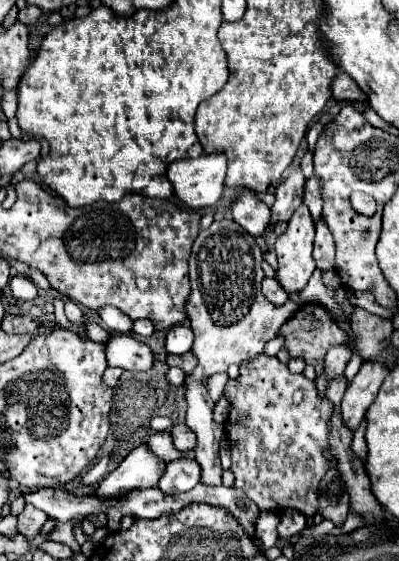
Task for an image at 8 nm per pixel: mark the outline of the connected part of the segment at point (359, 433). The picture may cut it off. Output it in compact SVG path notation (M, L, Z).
M364 419L358 429L354 432L351 448L355 451L355 454L362 460L367 457L368 449L365 441L365 432L367 428L367 420Z

